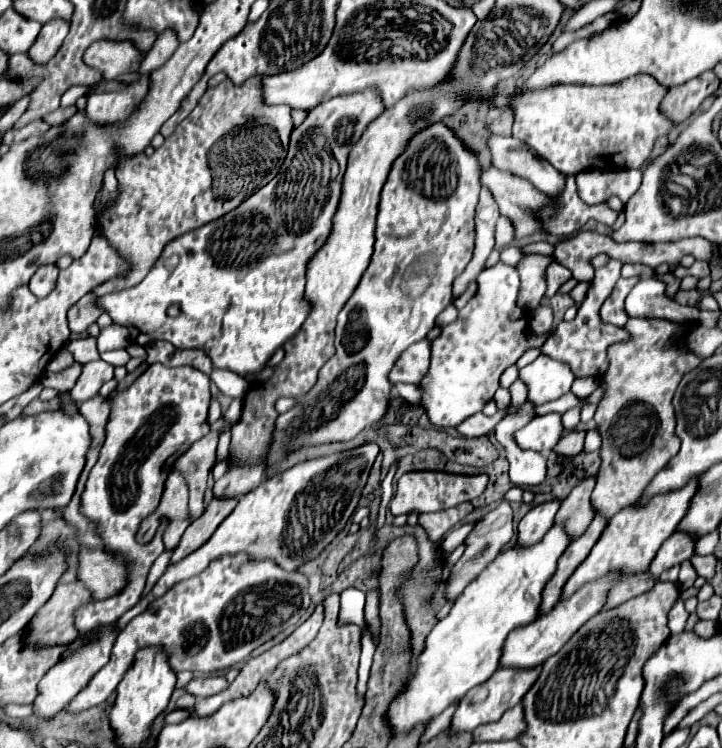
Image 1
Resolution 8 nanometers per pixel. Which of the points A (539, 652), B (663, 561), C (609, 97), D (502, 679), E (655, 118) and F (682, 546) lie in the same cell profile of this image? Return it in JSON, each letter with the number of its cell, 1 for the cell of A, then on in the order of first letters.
{"A":1,"B":2,"C":3,"D":4,"E":3,"F":2}

